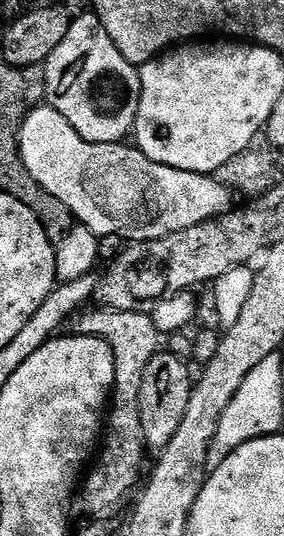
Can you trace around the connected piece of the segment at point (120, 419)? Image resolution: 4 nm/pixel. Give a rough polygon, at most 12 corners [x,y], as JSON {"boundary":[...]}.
{"boundary":[[96,309],[73,334],[103,339],[115,384],[99,457],[79,490],[105,520],[138,489],[147,447],[143,372],[159,353],[152,313]]}

